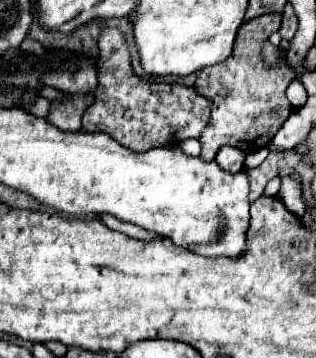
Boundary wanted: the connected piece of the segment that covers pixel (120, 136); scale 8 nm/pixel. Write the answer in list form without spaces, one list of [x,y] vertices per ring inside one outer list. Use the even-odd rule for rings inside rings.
[[[105,29],[99,37],[99,47],[99,87],[95,93],[95,103],[89,105],[81,117],[83,133],[107,133],[117,143],[137,153],[149,151],[153,147],[177,145],[191,137],[201,137],[209,123],[211,99],[199,95],[195,87],[163,85],[135,75],[129,63],[127,45],[117,29]]]

